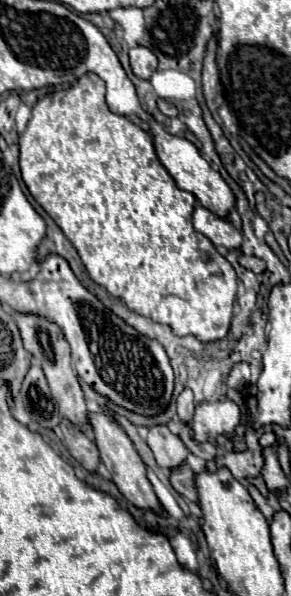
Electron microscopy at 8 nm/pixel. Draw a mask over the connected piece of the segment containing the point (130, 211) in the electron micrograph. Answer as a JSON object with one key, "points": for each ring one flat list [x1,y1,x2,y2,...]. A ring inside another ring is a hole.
{"points":[[84,74,78,80,78,84,74,84,72,88,60,90,60,92,54,92,54,94,48,94,44,98,40,98,34,104,34,108,30,108,30,106,26,106,22,102,20,108,18,108,18,114,16,114,16,126,18,126,18,132,22,132,26,128,20,134,22,180,26,182,30,194,34,196,34,200,52,216,52,220,62,228,62,232,66,234,66,238,74,244,74,248,78,250,78,254,82,258,82,264,86,266,90,278,94,282,98,282,100,286,104,286,112,296,120,298,136,314,148,316,148,318,152,318,158,324,168,324,174,330,174,334,178,334,178,336,192,334,192,336,196,336,202,342,212,342,212,340,224,338,226,332,228,332,228,328,230,328,232,306,234,306,234,300,236,300,236,286,238,286,236,272,230,266,230,262,226,258,222,258,214,250,212,244,210,244,212,252,210,250,204,252,206,250,206,246,202,244,204,236,200,236,194,230,194,226,192,226,192,212,194,212,194,206,196,206,196,196,190,194,190,192,186,192,186,190,180,190,176,186,174,178,168,174,168,170,162,166,162,162,156,156,156,148,154,148,152,136,146,130,142,130,140,126,136,126,132,120,128,120,126,116,118,116,118,114,114,114,108,108,106,100,104,100,104,82,96,74]]}

